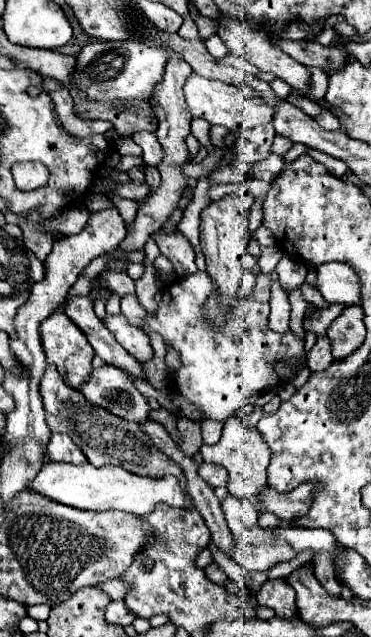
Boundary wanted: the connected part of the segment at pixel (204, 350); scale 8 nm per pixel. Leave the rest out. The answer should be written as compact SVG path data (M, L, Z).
M198 271L172 283L172 293L164 293L156 313L146 313L142 329L162 333L166 347L178 351L182 367L178 367L174 379L175 392L196 405L204 417L224 421L252 395L286 381L290 365L294 361L304 361L300 355L304 339L292 333L280 335L268 327L270 277L266 275L256 277L256 287L250 297L238 297L230 321L221 323L221 327L214 323L213 328L207 328L208 321L202 315L208 293L212 293L212 279L206 271Z

